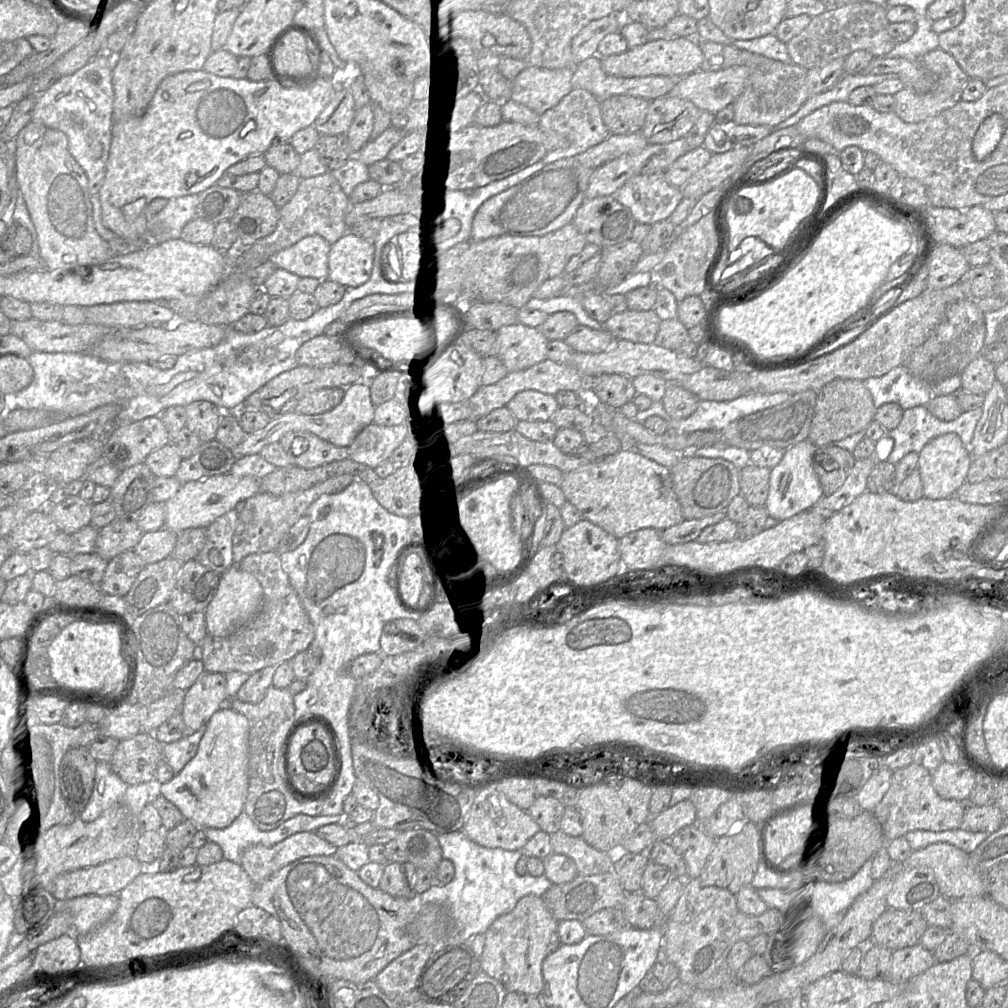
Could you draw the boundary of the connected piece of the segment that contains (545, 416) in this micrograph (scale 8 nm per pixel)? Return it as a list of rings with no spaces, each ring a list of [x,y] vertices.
[[[535,390],[517,393],[505,406],[518,421],[549,421],[559,408],[555,396]]]

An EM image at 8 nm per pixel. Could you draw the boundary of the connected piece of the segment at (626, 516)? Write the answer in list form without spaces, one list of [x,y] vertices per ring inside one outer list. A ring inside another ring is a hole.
[[[620,449],[613,455],[564,473],[560,488],[583,519],[617,539],[643,528],[663,531],[685,520],[673,490],[670,469],[635,450]]]

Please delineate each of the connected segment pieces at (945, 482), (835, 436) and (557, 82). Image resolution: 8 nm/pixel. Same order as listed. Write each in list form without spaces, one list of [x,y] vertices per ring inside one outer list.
[[[946,433],[930,440],[920,451],[918,471],[923,486],[923,495],[932,500],[946,499],[965,483],[972,462],[969,447],[966,447],[955,433]]]
[[[835,379],[818,392],[808,440],[816,447],[824,447],[858,432],[864,432],[874,420],[876,408],[863,380]]]
[[[527,66],[511,82],[510,99],[541,116],[574,88],[574,68],[541,69]]]

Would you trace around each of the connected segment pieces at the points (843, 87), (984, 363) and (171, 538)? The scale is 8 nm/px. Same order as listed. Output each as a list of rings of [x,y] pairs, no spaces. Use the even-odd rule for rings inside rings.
[[[894,73],[881,75],[844,75],[832,88],[829,90],[811,96],[802,107],[790,118],[781,122],[776,126],[772,126],[773,130],[769,132],[771,135],[774,132],[797,125],[803,118],[813,113],[817,109],[829,105],[833,102],[846,102],[848,96],[857,88],[870,86],[873,87],[886,80],[899,79]]]
[[[980,354],[960,374],[961,390],[972,394],[985,395],[996,381],[994,371],[995,365]]]
[[[165,527],[144,533],[134,547],[135,553],[145,564],[152,564],[172,556],[178,534]]]

